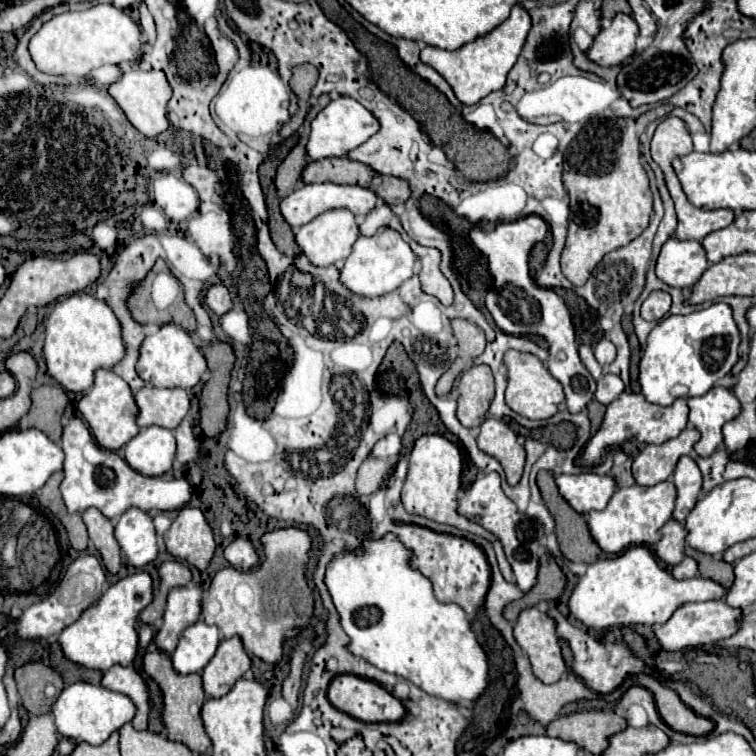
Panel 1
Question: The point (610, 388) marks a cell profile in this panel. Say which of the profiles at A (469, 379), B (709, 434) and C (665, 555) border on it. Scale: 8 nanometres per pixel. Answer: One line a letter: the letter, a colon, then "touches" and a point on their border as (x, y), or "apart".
A: apart
B: apart
C: apart

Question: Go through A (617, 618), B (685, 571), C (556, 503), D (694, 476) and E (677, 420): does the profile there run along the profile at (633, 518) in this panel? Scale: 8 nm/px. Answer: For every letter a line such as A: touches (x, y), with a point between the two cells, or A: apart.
A: touches (631, 546)
B: apart
C: touches (593, 538)
D: touches (675, 496)
E: apart

